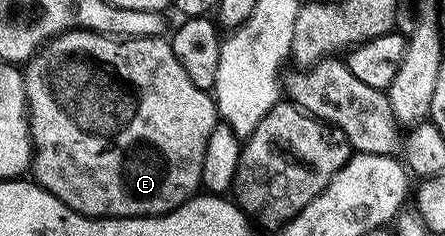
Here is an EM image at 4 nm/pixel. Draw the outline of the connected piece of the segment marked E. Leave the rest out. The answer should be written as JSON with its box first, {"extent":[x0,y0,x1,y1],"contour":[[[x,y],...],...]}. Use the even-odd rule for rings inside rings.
{"extent":[23,30,219,218],"contour":[[[69,30],[46,42],[34,58],[24,63],[23,73],[29,105],[29,131],[33,137],[31,178],[44,190],[51,192],[51,196],[63,200],[67,208],[88,218],[155,218],[171,213],[202,189],[203,152],[211,132],[219,125],[217,104],[210,91],[200,90],[191,84],[187,72],[183,72],[179,60],[175,60],[172,45],[164,37],[111,38],[90,30]]]}

